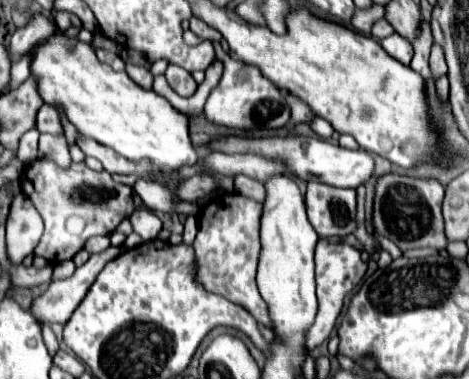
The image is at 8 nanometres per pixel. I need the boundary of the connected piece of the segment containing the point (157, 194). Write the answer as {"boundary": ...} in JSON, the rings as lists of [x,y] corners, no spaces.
{"boundary":[[[138,180],[134,184],[134,192],[142,198],[142,202],[154,210],[154,212],[165,213],[184,213],[186,215],[196,216],[199,213],[199,208],[193,203],[187,202],[174,202],[172,200],[172,192],[162,186],[162,184],[156,184],[156,182],[150,182],[150,180]]]}

